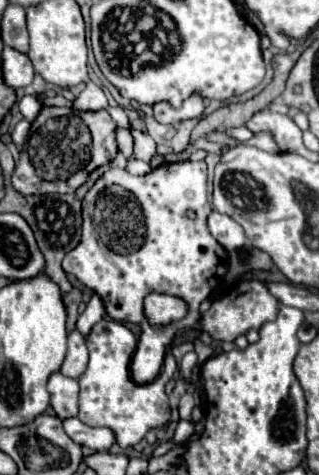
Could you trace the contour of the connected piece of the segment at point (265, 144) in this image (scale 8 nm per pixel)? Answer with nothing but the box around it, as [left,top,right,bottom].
[245,132,277,152]

